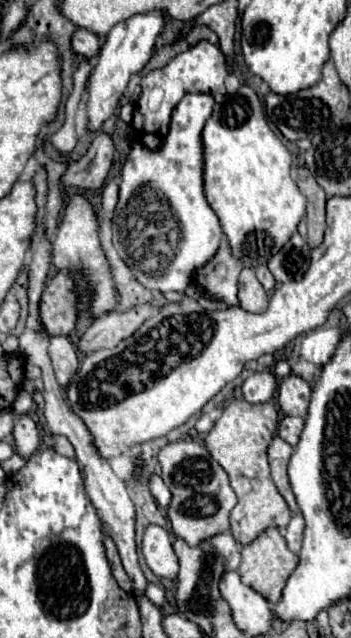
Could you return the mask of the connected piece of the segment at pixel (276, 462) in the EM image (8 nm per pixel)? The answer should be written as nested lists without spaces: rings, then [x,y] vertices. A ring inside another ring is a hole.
[[[275,436],[271,446],[269,446],[269,466],[271,466],[271,478],[273,478],[275,486],[277,486],[277,490],[281,492],[281,496],[285,498],[289,508],[293,512],[297,512],[299,506],[295,502],[295,496],[293,496],[289,480],[287,480],[287,464],[289,464],[291,452],[293,452],[293,446],[287,444],[283,438]]]

